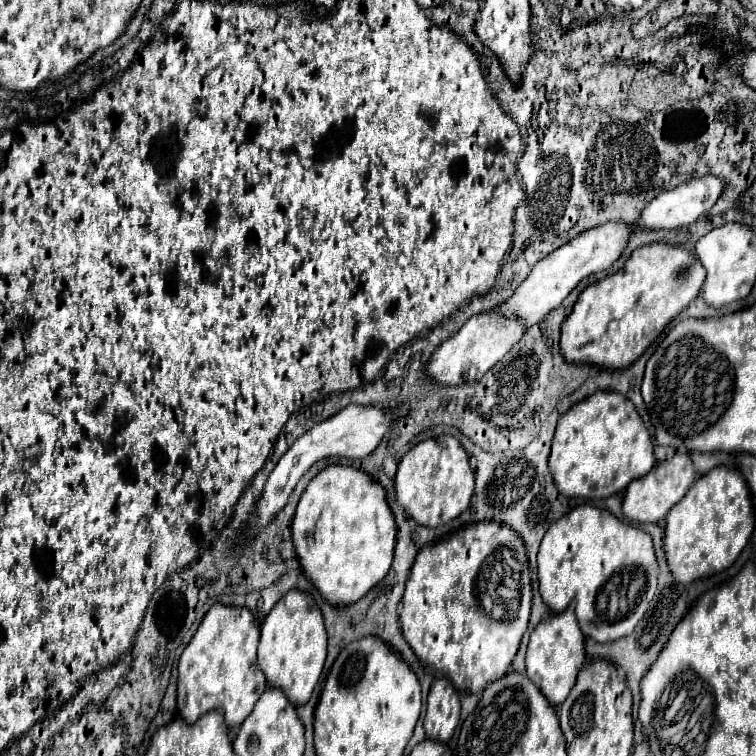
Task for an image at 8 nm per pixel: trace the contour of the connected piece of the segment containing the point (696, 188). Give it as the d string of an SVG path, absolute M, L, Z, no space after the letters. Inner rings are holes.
M704 175L704 177L698 177L698 179L690 179L690 181L682 183L682 185L678 185L676 189L660 193L642 211L638 223L632 225L632 231L636 227L646 227L646 229L678 229L678 227L690 225L690 223L694 223L702 213L706 213L720 199L724 189L726 189L726 183L720 177L716 177L716 175Z

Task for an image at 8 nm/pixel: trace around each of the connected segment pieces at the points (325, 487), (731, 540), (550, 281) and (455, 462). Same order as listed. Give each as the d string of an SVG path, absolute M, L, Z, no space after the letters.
M330 465L322 469L304 489L296 515L292 521L292 541L296 547L296 557L306 573L306 577L314 583L320 595L332 605L352 605L360 597L364 597L390 569L392 553L396 543L396 521L392 509L386 499L386 489L354 467Z
M718 465L702 475L684 495L680 503L666 515L664 551L672 575L688 585L700 577L720 573L728 569L742 549L746 547L754 531L754 511L750 489L744 475L726 465Z
M608 221L608 225L598 225L596 229L586 229L584 233L578 233L566 245L552 251L534 265L526 281L516 289L516 293L502 303L502 313L518 317L526 323L526 327L532 327L534 323L544 319L552 309L556 309L582 279L586 279L592 273L602 273L610 269L612 263L624 253L630 237L632 233L628 233L628 223L624 221Z
M452 435L420 441L402 457L396 473L396 499L418 525L444 525L470 505L474 493L474 471L470 469L468 459L466 449Z

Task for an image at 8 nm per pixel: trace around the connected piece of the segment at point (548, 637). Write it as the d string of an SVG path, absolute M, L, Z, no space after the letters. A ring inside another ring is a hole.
M572 609L564 613L556 613L544 621L538 623L538 627L530 635L528 653L526 653L526 667L530 681L548 697L552 705L564 703L570 689L576 683L576 675L584 663L584 635L580 633L578 621L572 613Z

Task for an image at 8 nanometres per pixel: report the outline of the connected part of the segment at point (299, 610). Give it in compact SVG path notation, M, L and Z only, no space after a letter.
M306 591L286 593L266 615L262 623L262 635L258 645L258 667L264 671L268 685L282 689L294 705L304 705L324 667L326 659L326 629L324 619L314 603L312 595Z

